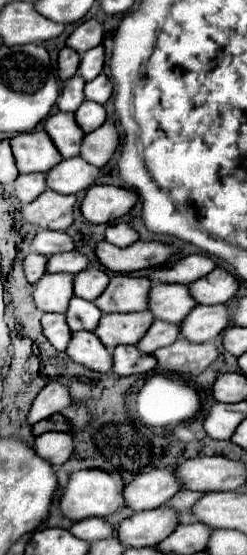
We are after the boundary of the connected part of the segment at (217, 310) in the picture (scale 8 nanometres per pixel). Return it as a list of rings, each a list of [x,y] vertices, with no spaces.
[[[226,304],[196,306],[186,322],[180,324],[182,336],[190,342],[210,342],[230,324],[230,310]]]

